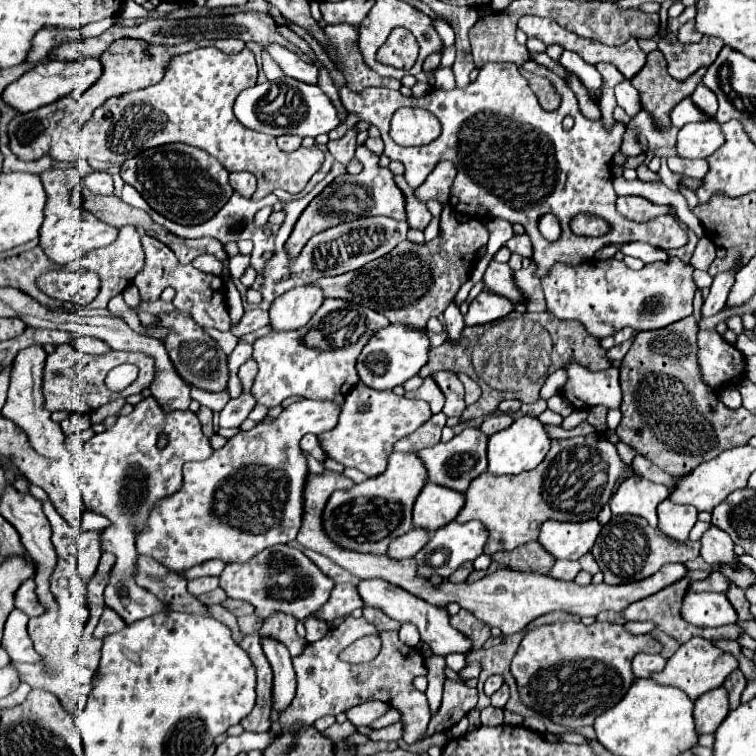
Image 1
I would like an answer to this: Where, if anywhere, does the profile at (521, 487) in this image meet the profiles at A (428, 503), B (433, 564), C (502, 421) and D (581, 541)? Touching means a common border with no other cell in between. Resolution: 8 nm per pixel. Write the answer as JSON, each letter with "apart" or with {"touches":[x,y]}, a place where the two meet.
{"A":{"touches":[462,507]},"B":{"touches":[482,524]},"C":"apart","D":{"touches":[562,521]}}

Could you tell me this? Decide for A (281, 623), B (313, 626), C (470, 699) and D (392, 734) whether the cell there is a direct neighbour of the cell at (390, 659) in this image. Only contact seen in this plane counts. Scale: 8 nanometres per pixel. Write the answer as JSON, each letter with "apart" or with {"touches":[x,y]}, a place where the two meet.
{"A":{"touches":[301,652]},"B":{"touches":[319,638]},"C":{"touches":[428,723]},"D":{"touches":[403,728]}}

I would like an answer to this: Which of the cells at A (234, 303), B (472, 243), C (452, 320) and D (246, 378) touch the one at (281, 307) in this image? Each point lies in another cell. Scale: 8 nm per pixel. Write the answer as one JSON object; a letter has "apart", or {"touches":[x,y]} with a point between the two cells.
{"A":"apart","B":{"touches":[320,289]},"C":"apart","D":"apart"}

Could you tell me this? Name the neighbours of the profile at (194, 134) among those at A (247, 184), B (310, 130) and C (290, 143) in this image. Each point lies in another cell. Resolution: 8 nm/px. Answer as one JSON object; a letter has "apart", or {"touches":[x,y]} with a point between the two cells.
{"A":{"touches":[252,174]},"B":{"touches":[242,123]},"C":{"touches":[285,150]}}

